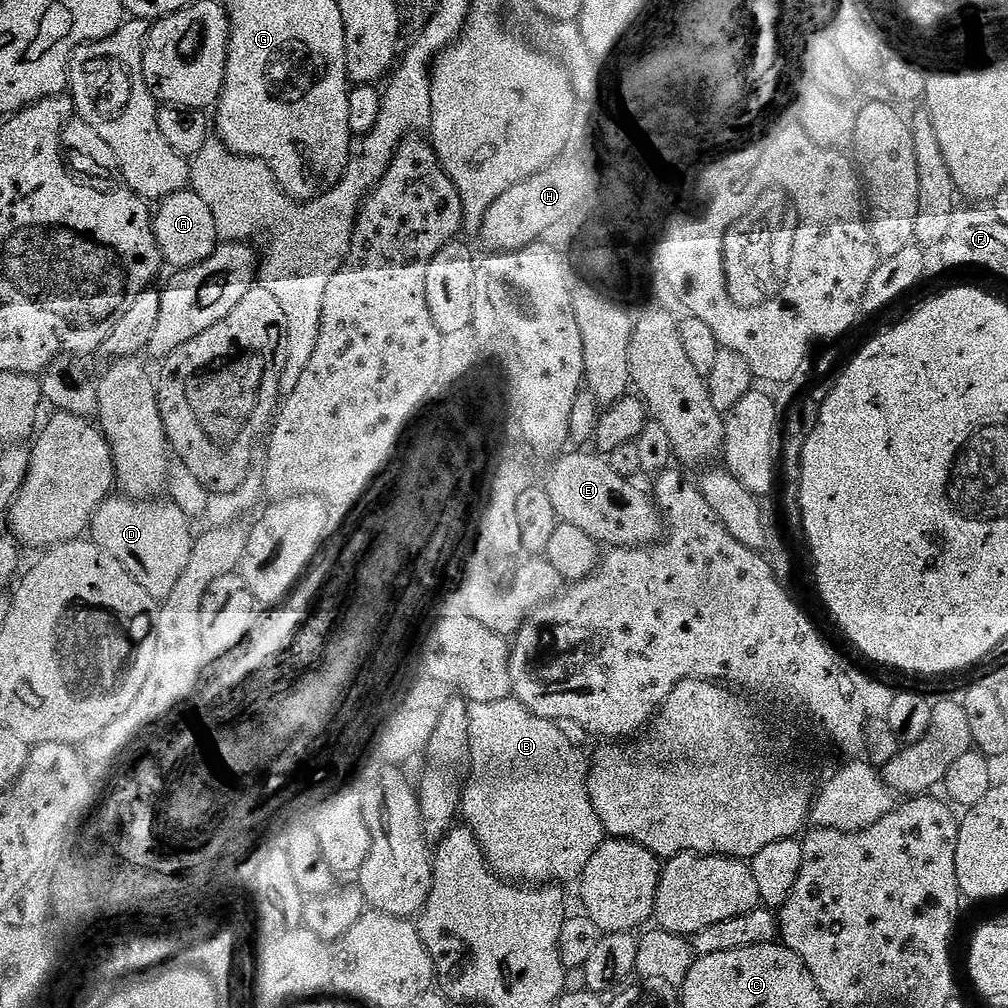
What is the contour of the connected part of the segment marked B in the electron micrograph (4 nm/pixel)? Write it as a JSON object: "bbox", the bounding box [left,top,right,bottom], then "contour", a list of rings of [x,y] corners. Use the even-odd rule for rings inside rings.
{"bbox":[462,698,606,886],"contour":[[[509,698],[504,701],[498,702],[482,702],[481,704],[472,704],[468,709],[468,713],[470,714],[470,750],[472,751],[472,770],[468,774],[468,779],[466,781],[466,787],[462,793],[462,816],[466,819],[467,827],[471,828],[472,833],[476,835],[476,841],[480,844],[480,848],[484,851],[484,856],[488,860],[488,864],[492,867],[493,872],[498,876],[504,877],[505,880],[509,882],[523,882],[528,886],[548,886],[553,882],[564,882],[560,880],[572,880],[572,882],[579,881],[580,876],[586,870],[586,862],[590,862],[590,858],[594,858],[594,854],[600,848],[601,844],[604,843],[606,839],[606,833],[604,827],[602,826],[602,822],[598,818],[598,814],[594,810],[594,806],[590,802],[590,794],[588,793],[588,770],[590,767],[589,761],[584,760],[584,756],[579,752],[578,749],[572,745],[572,740],[567,736],[566,733],[563,732],[561,725],[559,723],[553,722],[551,720],[543,720],[541,716],[535,716],[530,709],[521,704],[519,700],[515,698]]]}

